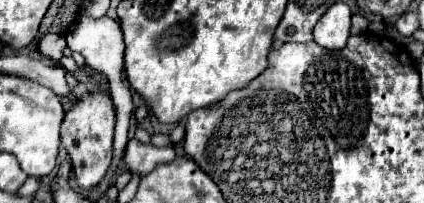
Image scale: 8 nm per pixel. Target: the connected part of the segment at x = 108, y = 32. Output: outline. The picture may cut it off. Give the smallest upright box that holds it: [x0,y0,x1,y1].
[67,16,133,162]

